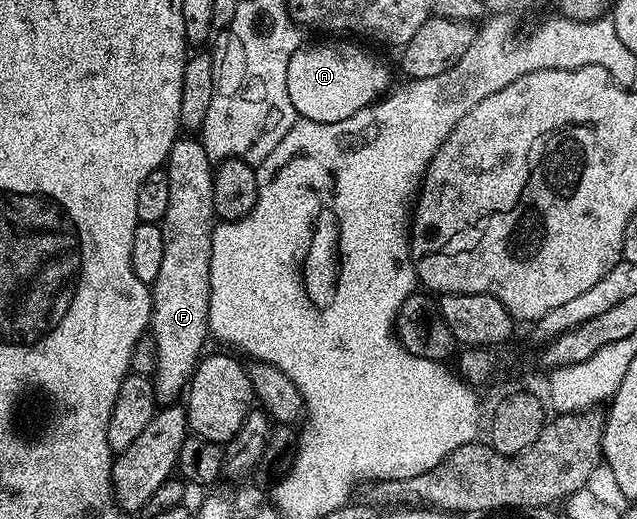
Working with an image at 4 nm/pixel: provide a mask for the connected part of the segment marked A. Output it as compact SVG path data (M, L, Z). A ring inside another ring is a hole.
M349 41L298 47L287 65L287 94L298 116L316 123L343 121L377 102L390 90L389 71L373 55L364 55Z

